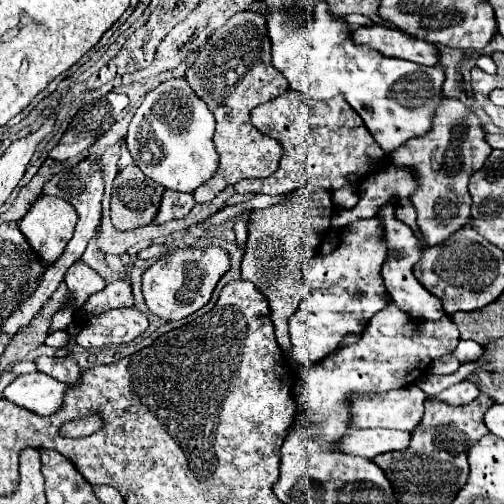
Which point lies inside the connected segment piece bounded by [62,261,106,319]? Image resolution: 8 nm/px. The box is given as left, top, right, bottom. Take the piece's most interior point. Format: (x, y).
(82, 281)

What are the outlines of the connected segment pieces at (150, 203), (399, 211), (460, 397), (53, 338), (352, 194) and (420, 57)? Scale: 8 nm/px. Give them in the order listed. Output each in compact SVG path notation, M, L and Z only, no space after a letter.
M136 165L124 167L112 189L112 225L120 231L132 231L150 225L160 209L164 187L148 179Z
M398 203L396 207L396 217L402 223L408 223L408 227L412 227L412 233L418 237L420 249L424 249L428 243L424 243L424 237L420 235L420 227L416 227L416 209L412 207L412 203Z
M460 381L448 389L444 389L438 397L450 405L466 405L470 401L474 401L480 395L478 387L470 381Z
M64 329L48 335L45 340L45 344L58 349L65 347L68 343L68 339L69 339L68 332L66 329Z
M342 187L342 189L332 191L332 203L334 203L334 207L340 207L340 209L352 209L358 203L356 189L354 187Z
M382 25L360 27L352 33L356 45L366 45L380 51L386 57L406 59L420 65L436 65L440 61L440 51L432 47L432 43L416 39L400 29L388 29Z

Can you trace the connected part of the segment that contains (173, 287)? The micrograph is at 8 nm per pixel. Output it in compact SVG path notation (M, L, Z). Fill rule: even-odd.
M208 245L206 249L178 247L162 255L154 265L150 265L144 271L142 275L144 301L154 315L166 321L184 319L208 303L216 283L228 269L230 269L230 257L218 245Z

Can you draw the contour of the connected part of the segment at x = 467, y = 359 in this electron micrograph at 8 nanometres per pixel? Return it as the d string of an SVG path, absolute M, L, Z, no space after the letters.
M460 340L453 355L461 364L474 362L484 352L482 346L472 340Z

